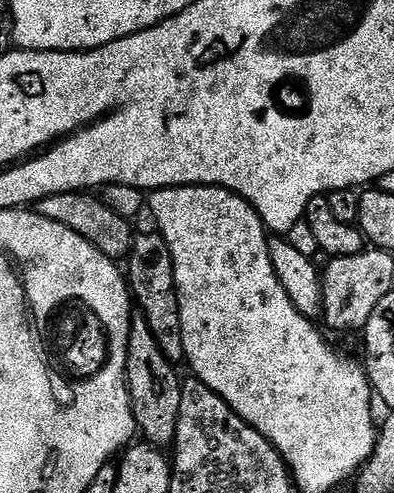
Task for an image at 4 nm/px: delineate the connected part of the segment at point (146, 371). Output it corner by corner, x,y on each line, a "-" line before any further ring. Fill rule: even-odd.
133,315
126,344
128,355
124,362
128,375
128,393
139,435
156,446
171,445
176,439
178,410
182,406
181,373
176,373
177,365
168,360
166,354
162,354
158,338
150,334
150,326
143,316

